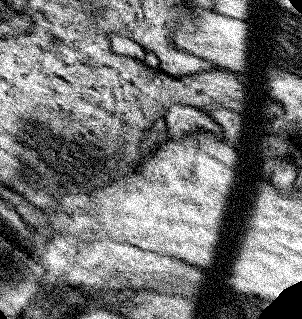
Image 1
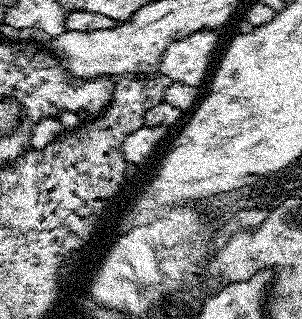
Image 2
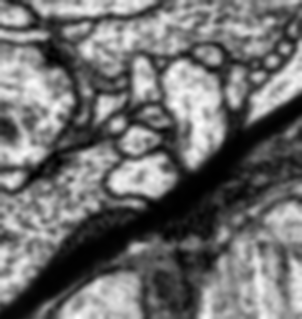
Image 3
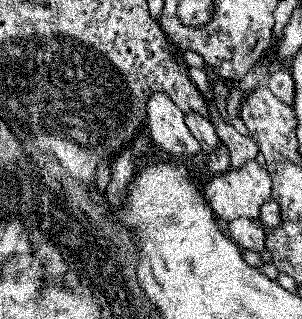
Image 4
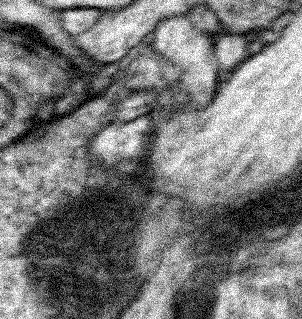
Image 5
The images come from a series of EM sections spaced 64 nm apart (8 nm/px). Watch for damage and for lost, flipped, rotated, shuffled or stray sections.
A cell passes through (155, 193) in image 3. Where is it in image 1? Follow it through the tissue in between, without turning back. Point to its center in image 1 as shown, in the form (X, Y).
(177, 120)

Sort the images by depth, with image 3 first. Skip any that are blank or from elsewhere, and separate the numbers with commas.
3, 4, 5, 2, 1

